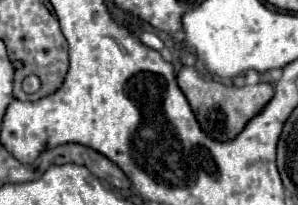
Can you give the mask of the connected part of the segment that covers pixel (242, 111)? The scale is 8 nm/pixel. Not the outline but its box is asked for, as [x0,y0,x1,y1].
[178,67,274,141]

